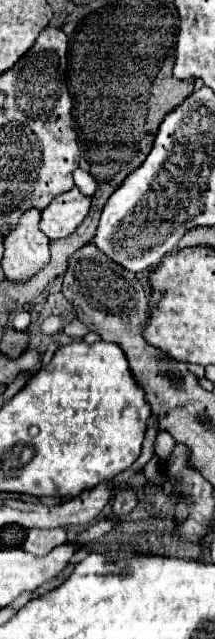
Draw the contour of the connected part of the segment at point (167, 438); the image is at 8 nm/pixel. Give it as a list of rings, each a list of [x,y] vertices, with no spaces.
[[[159,432],[154,444],[155,454],[164,461],[168,460],[171,456],[174,445],[175,441],[168,432]]]

